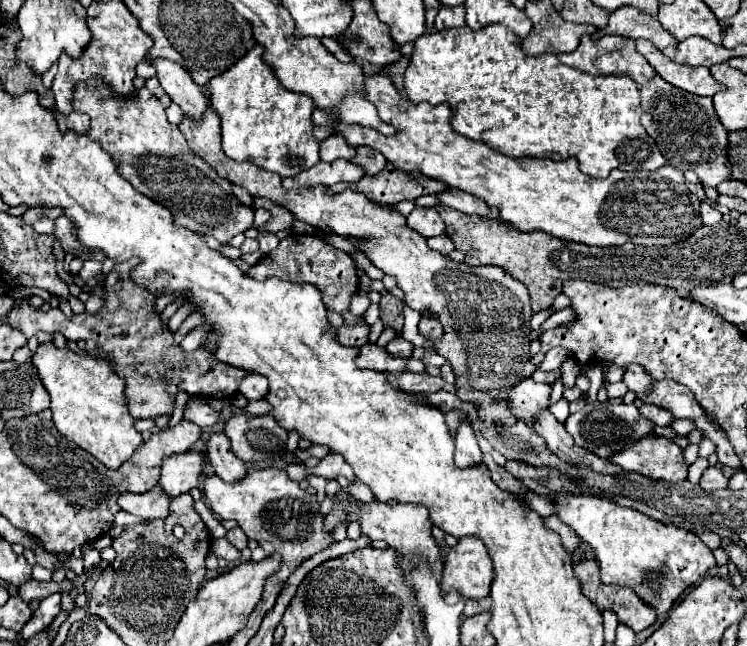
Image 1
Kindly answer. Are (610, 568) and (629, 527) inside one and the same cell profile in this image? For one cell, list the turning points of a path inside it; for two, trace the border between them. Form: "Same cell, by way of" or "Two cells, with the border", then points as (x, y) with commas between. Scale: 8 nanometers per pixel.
Same cell, by way of (618, 551)

